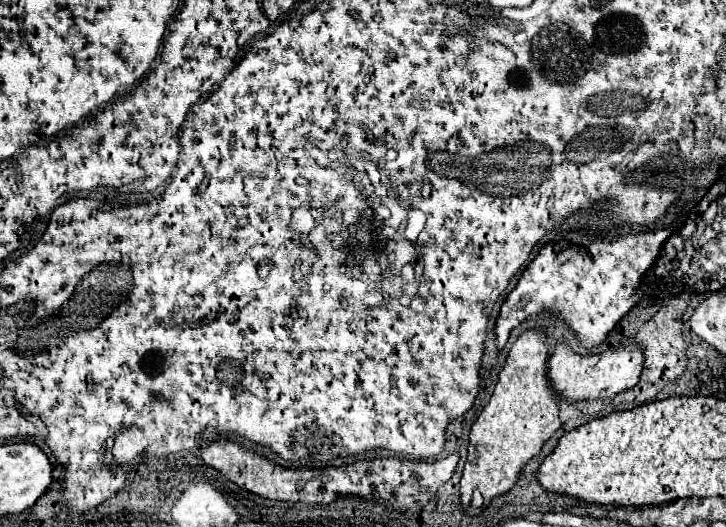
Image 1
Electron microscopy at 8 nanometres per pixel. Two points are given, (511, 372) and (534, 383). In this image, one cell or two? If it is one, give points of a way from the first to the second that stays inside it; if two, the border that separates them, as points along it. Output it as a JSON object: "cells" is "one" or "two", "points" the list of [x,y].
{"cells":"one","points":[[522,375]]}

